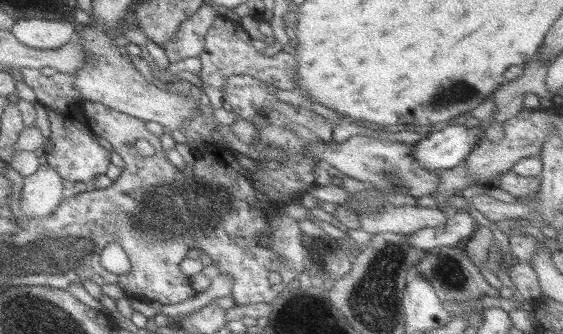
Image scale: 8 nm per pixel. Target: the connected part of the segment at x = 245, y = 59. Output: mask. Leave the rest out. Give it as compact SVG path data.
M225 17L214 20L212 27L205 35L204 50L198 56L201 60L201 77L203 85L202 100L210 103L214 109L225 106L223 100L224 84L230 76L248 75L254 77L264 84L274 86L277 90L292 91L297 86L296 80L296 57L291 53L281 50L274 60L259 53L252 45L252 39L244 28L236 21Z

